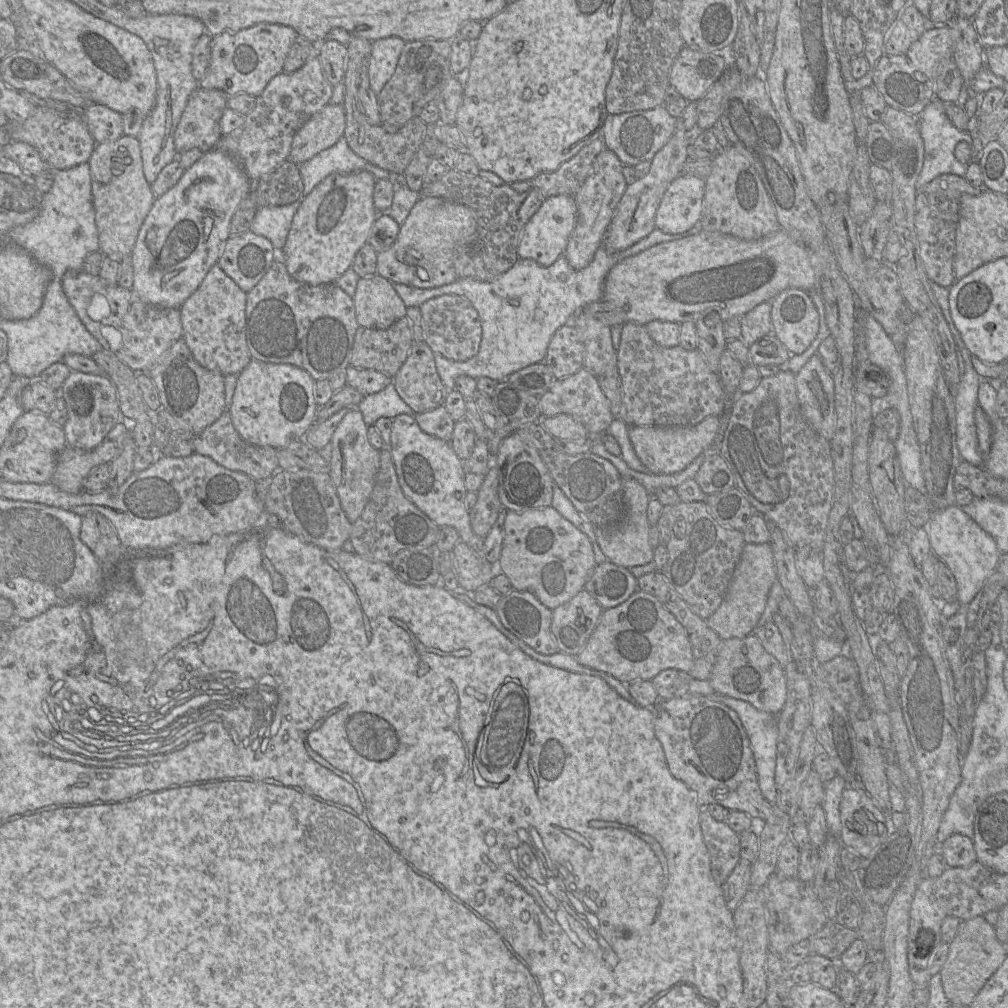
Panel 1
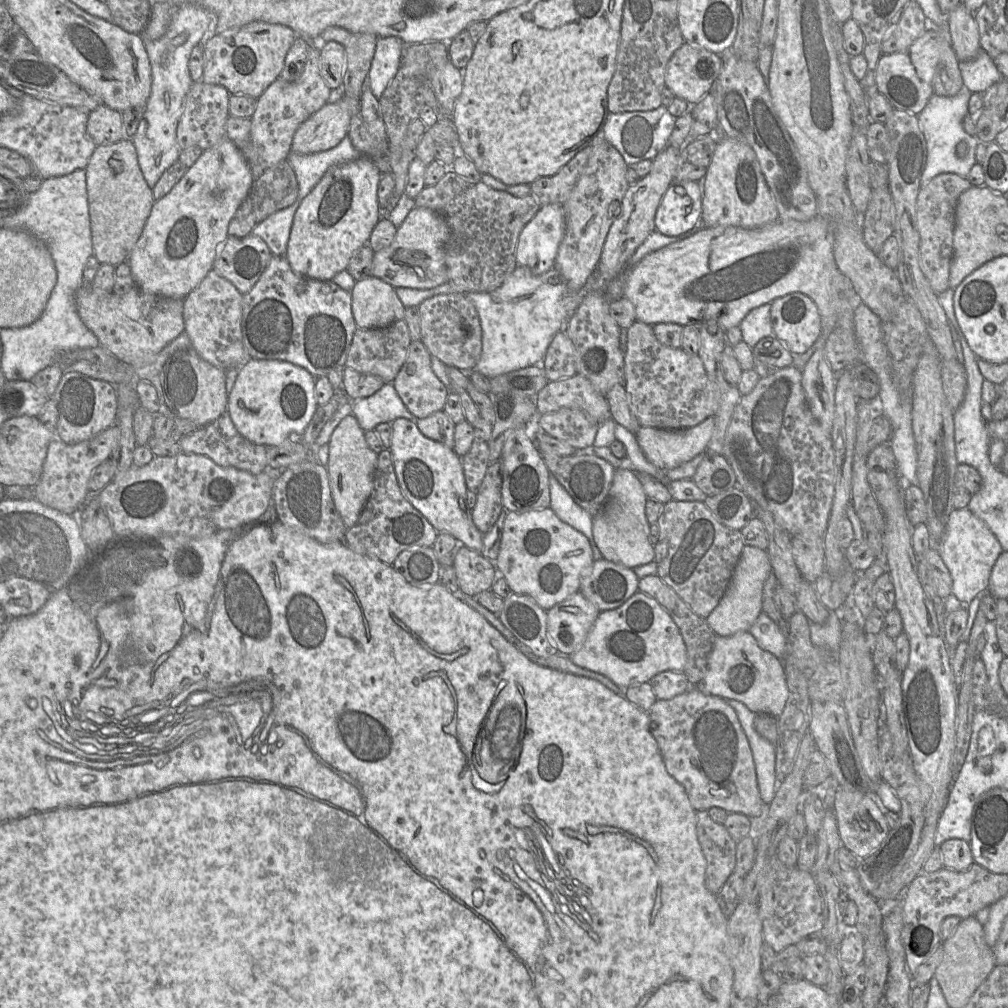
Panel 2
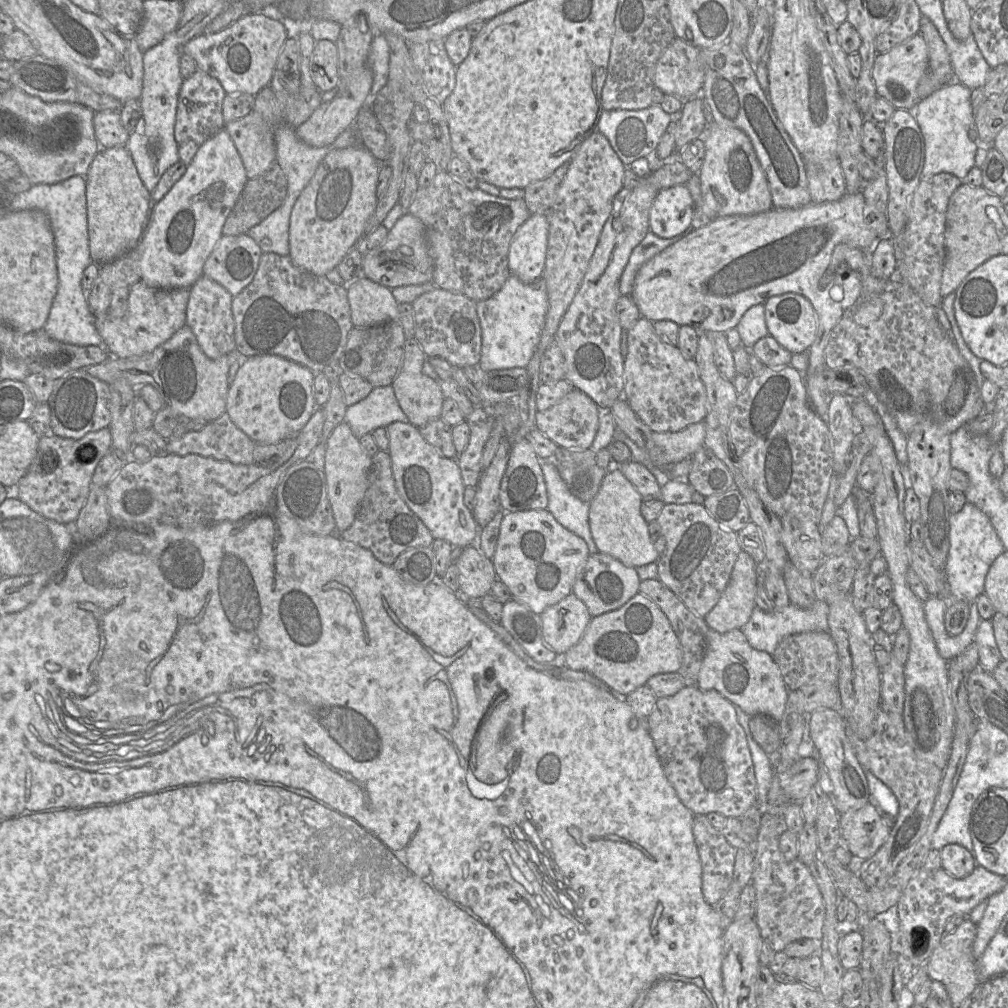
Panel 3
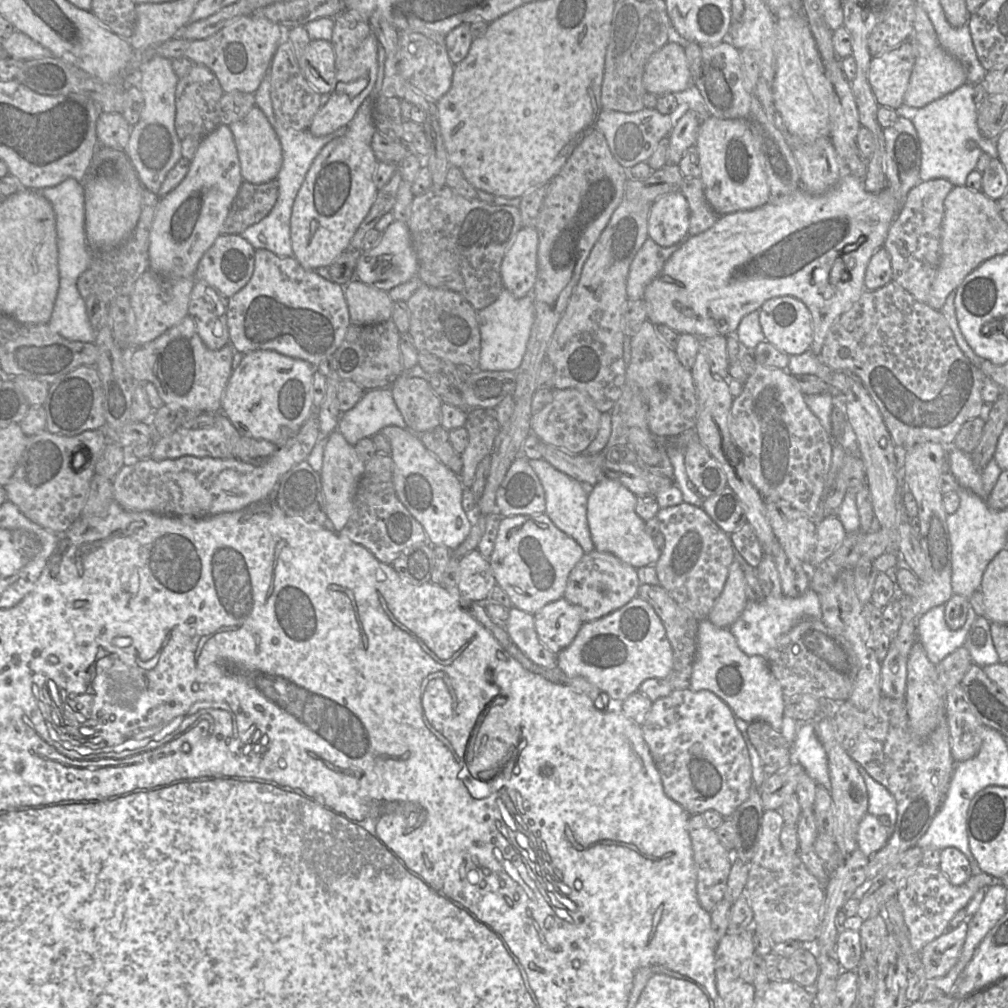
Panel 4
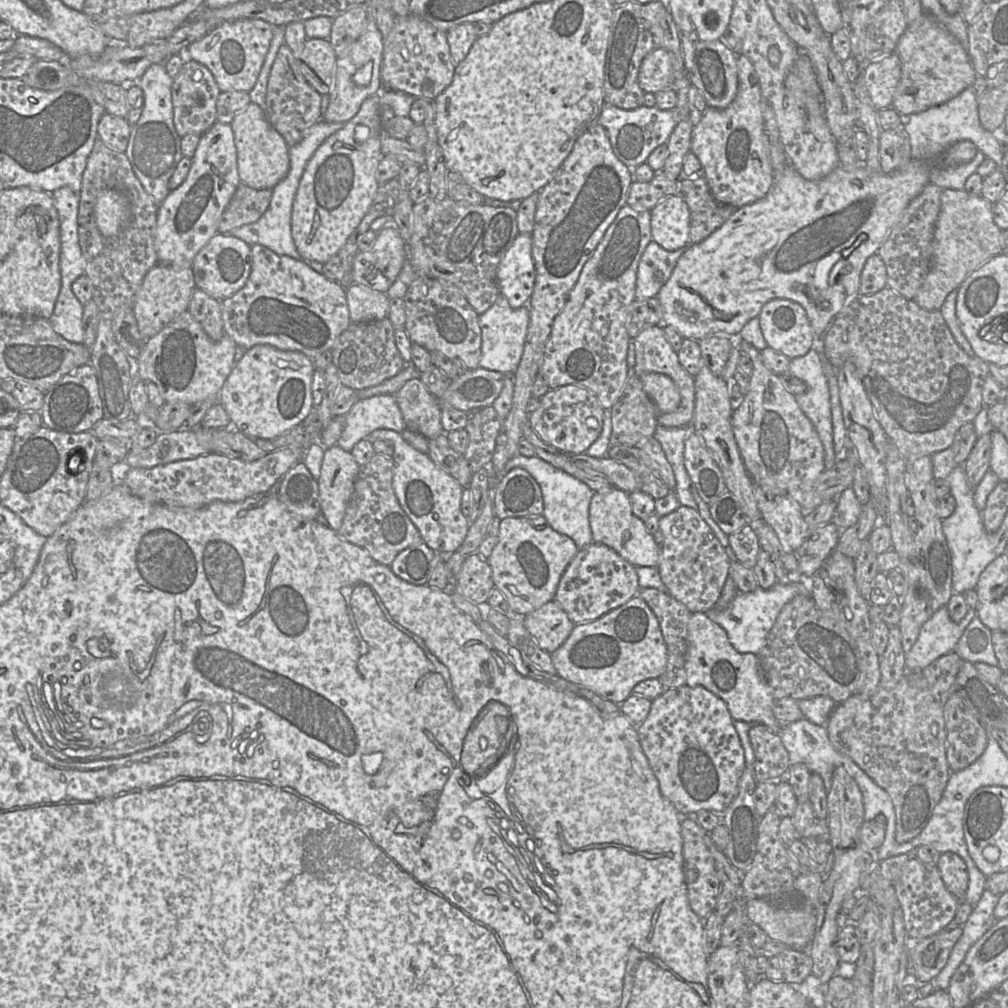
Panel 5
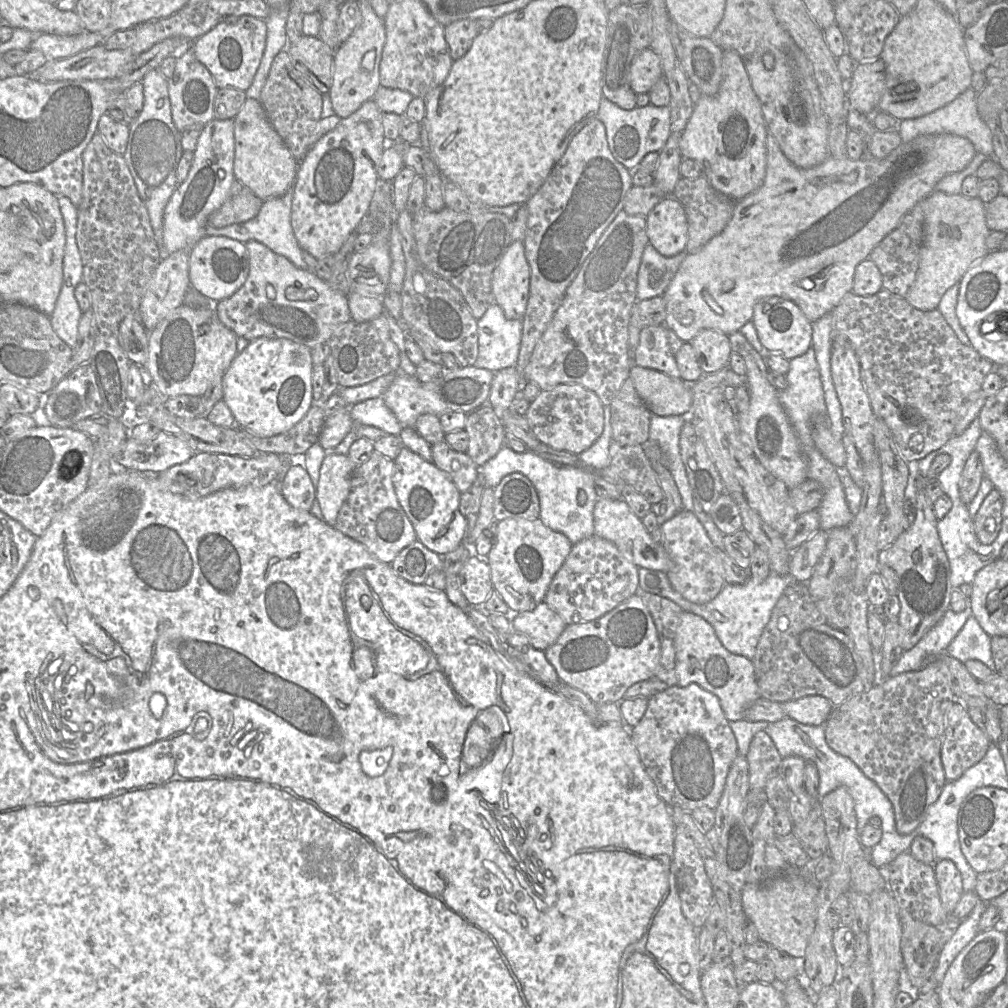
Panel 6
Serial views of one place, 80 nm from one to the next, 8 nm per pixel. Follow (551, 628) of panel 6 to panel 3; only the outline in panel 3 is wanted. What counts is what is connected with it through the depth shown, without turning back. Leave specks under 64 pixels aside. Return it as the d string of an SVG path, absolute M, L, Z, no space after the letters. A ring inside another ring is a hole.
M573 593L546 608L540 617L544 642L558 656L580 641L592 619L586 605Z

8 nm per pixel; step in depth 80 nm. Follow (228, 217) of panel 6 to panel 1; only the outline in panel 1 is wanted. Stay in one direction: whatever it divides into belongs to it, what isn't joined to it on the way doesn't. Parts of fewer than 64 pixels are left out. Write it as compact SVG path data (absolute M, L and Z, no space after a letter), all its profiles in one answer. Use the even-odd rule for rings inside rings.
M290 159L283 162L275 170L263 175L257 181L251 181L251 190L240 202L230 223L230 236L237 236L250 230L251 223L257 211L265 206L284 206L295 202L304 188L299 165Z

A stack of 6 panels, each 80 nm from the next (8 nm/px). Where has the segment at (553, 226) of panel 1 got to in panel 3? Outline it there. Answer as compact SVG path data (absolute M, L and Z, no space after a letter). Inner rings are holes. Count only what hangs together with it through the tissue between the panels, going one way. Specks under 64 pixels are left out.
M545 214L531 215L515 233L508 252L511 275L524 283L542 278L548 246L549 225Z

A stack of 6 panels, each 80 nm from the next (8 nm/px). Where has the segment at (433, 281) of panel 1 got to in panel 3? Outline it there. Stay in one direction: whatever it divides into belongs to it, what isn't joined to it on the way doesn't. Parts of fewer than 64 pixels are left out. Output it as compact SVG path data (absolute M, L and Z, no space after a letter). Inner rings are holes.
M404 213L389 230L381 246L364 251L363 270L365 277L390 289L431 282L434 267L424 224L412 214Z

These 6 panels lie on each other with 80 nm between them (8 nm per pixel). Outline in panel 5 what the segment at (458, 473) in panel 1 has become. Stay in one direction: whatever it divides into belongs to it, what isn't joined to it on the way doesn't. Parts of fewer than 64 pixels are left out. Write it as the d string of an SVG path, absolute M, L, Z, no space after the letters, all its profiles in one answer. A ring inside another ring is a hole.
M377 429L364 439L372 443L378 439L386 440L393 445L393 490L402 509L419 530L423 541L439 555L447 556L457 551L470 526L469 519L461 512L464 488L454 477L437 467L429 455L413 448L396 431Z

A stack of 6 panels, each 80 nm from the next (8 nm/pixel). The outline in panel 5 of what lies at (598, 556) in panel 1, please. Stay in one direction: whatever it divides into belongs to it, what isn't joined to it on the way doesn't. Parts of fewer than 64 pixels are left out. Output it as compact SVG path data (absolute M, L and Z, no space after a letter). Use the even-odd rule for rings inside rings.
M517 454L507 462L503 474L507 474L513 468L523 468L538 483L543 498L543 516L555 531L570 537L579 550L593 543L589 523L589 507L594 491L582 481L537 456L526 457Z

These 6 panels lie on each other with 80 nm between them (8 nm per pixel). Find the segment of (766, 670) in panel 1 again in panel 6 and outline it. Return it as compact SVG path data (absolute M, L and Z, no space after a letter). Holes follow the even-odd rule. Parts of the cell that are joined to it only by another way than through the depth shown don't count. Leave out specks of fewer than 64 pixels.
M684 611L675 635L677 685L697 683L716 695L729 722L745 719L747 707L761 698L752 660L728 651L712 625L703 617Z

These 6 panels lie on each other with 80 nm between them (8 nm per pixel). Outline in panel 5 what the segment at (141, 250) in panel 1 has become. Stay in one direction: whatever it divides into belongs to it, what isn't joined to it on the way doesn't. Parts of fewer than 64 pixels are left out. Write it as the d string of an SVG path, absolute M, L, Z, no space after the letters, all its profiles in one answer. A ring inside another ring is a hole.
M216 122L201 135L184 182L158 208L154 238L158 264L192 267L196 254L218 232L219 220L240 183L232 127Z

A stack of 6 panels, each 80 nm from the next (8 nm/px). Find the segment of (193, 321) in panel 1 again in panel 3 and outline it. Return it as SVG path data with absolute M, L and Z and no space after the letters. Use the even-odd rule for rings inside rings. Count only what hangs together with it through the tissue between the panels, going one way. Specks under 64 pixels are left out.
M202 275L190 288L186 307L186 325L194 333L203 353L218 359L236 349L235 323L232 314L233 296L219 283Z

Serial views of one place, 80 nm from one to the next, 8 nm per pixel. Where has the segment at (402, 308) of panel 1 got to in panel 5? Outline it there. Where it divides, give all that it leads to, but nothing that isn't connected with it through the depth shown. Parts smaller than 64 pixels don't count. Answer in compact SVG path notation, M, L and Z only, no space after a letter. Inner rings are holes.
M353 283L346 289L352 323L370 322L388 316L389 297L386 293Z

